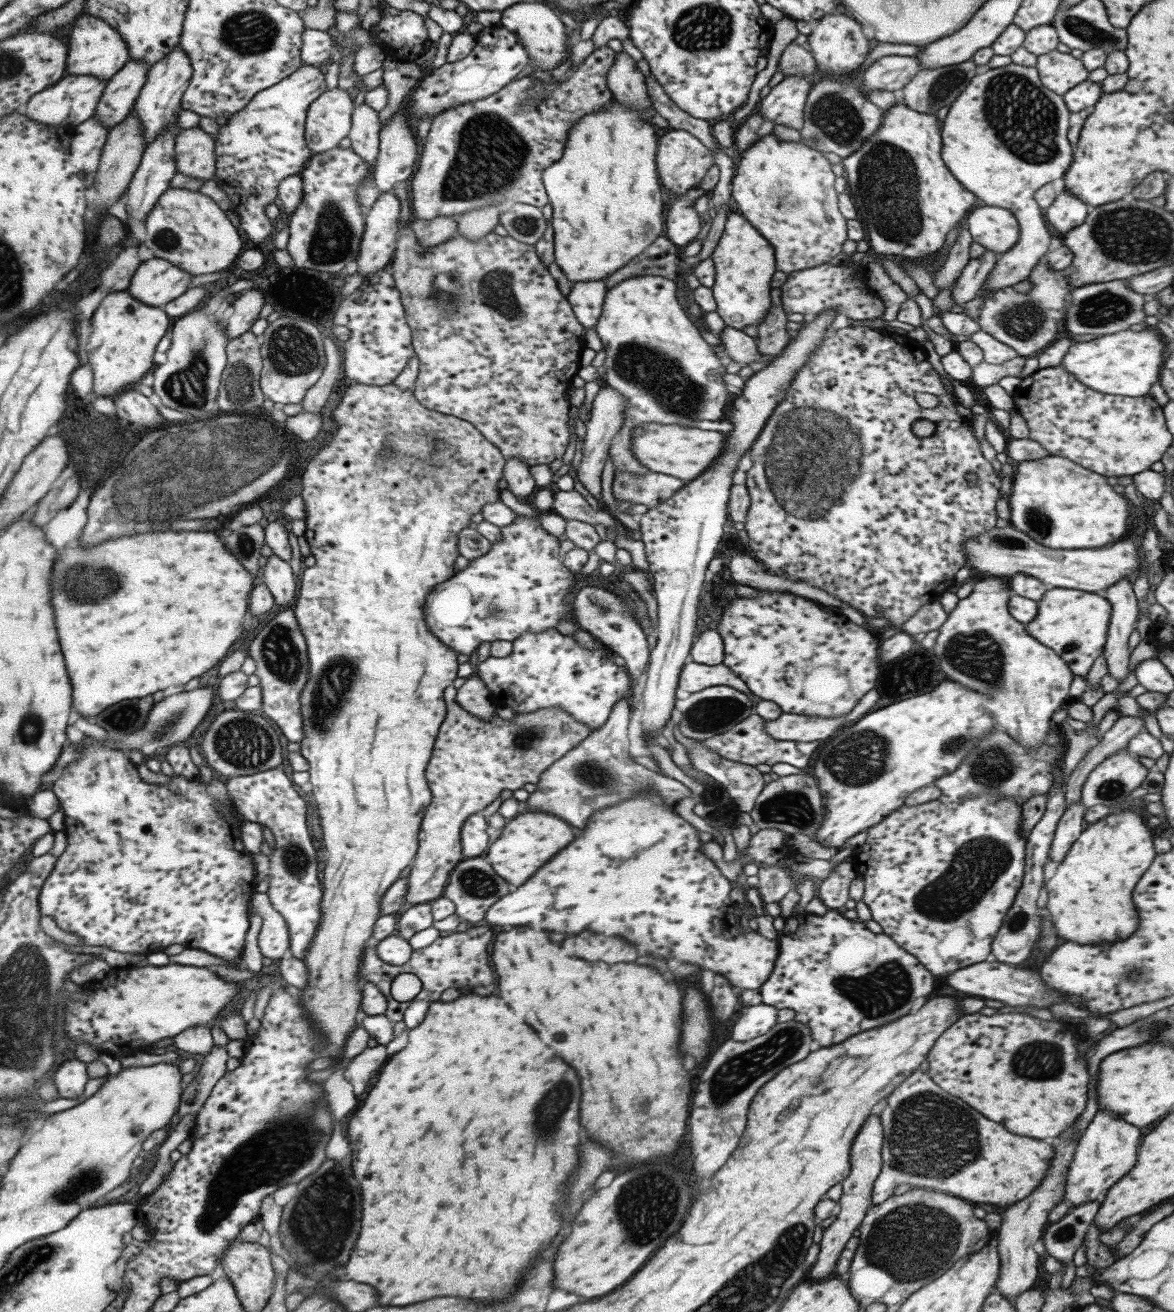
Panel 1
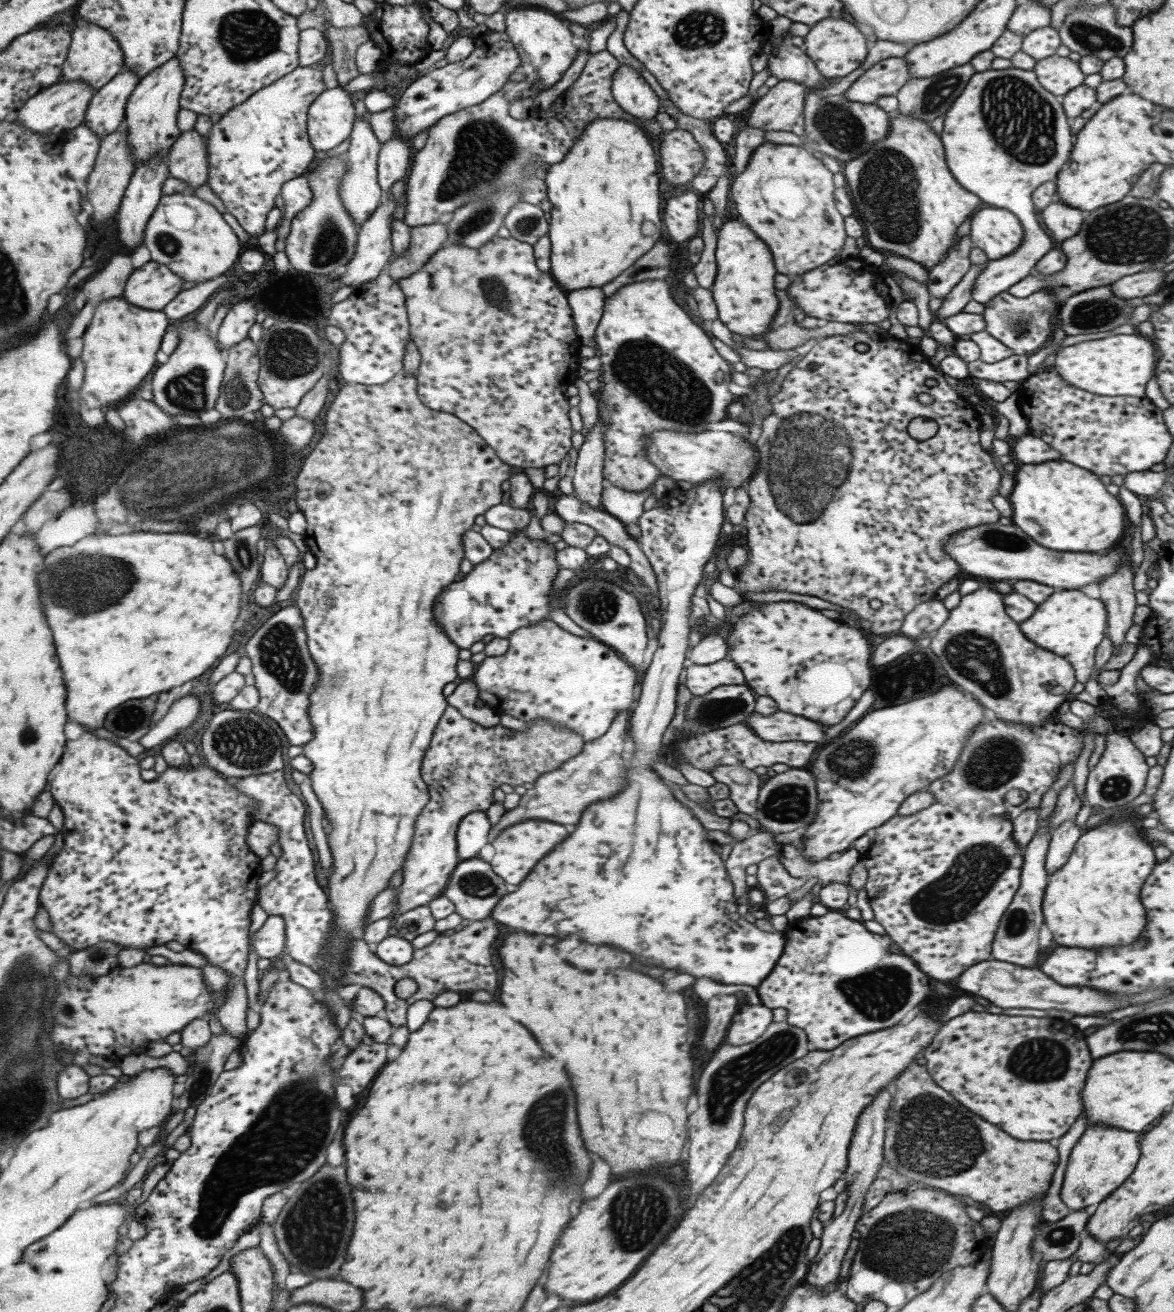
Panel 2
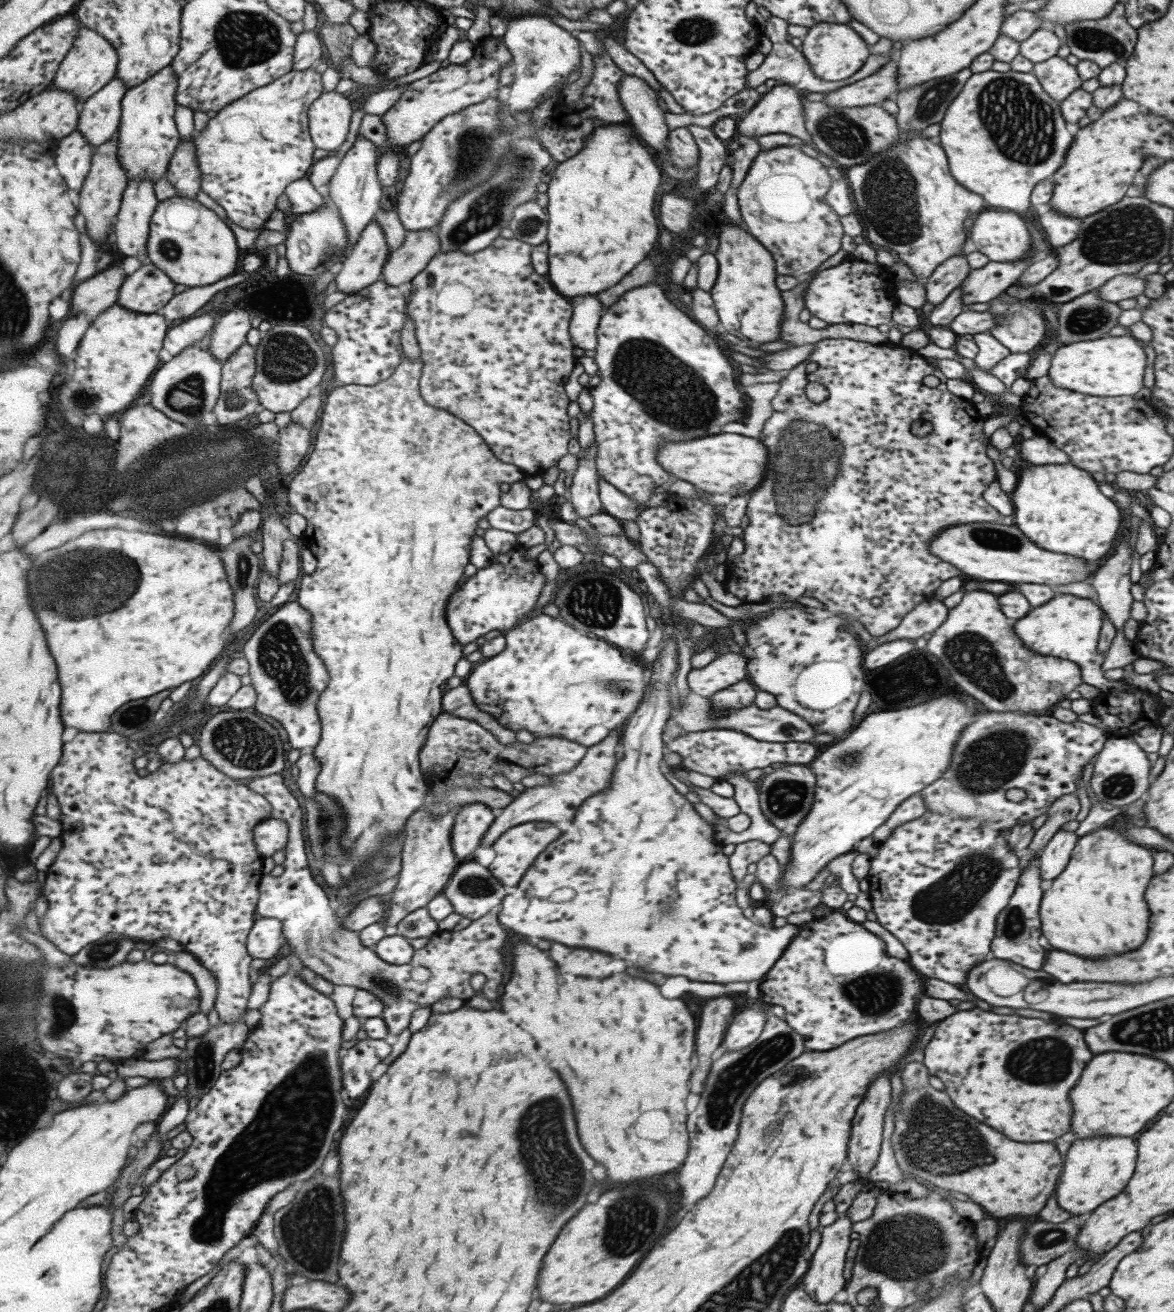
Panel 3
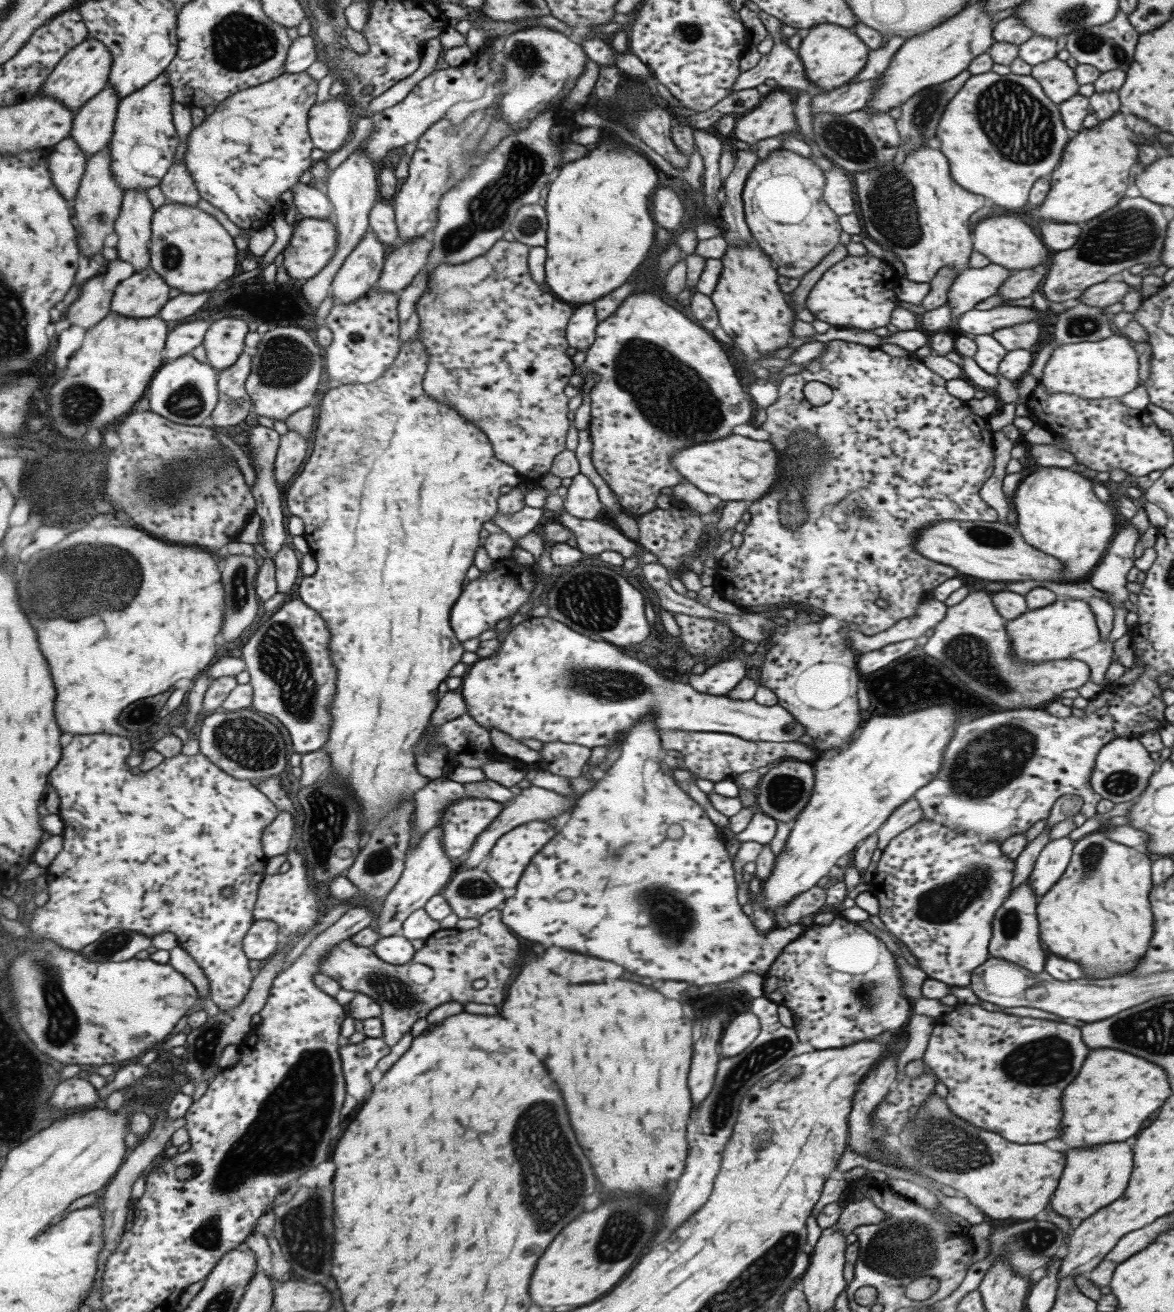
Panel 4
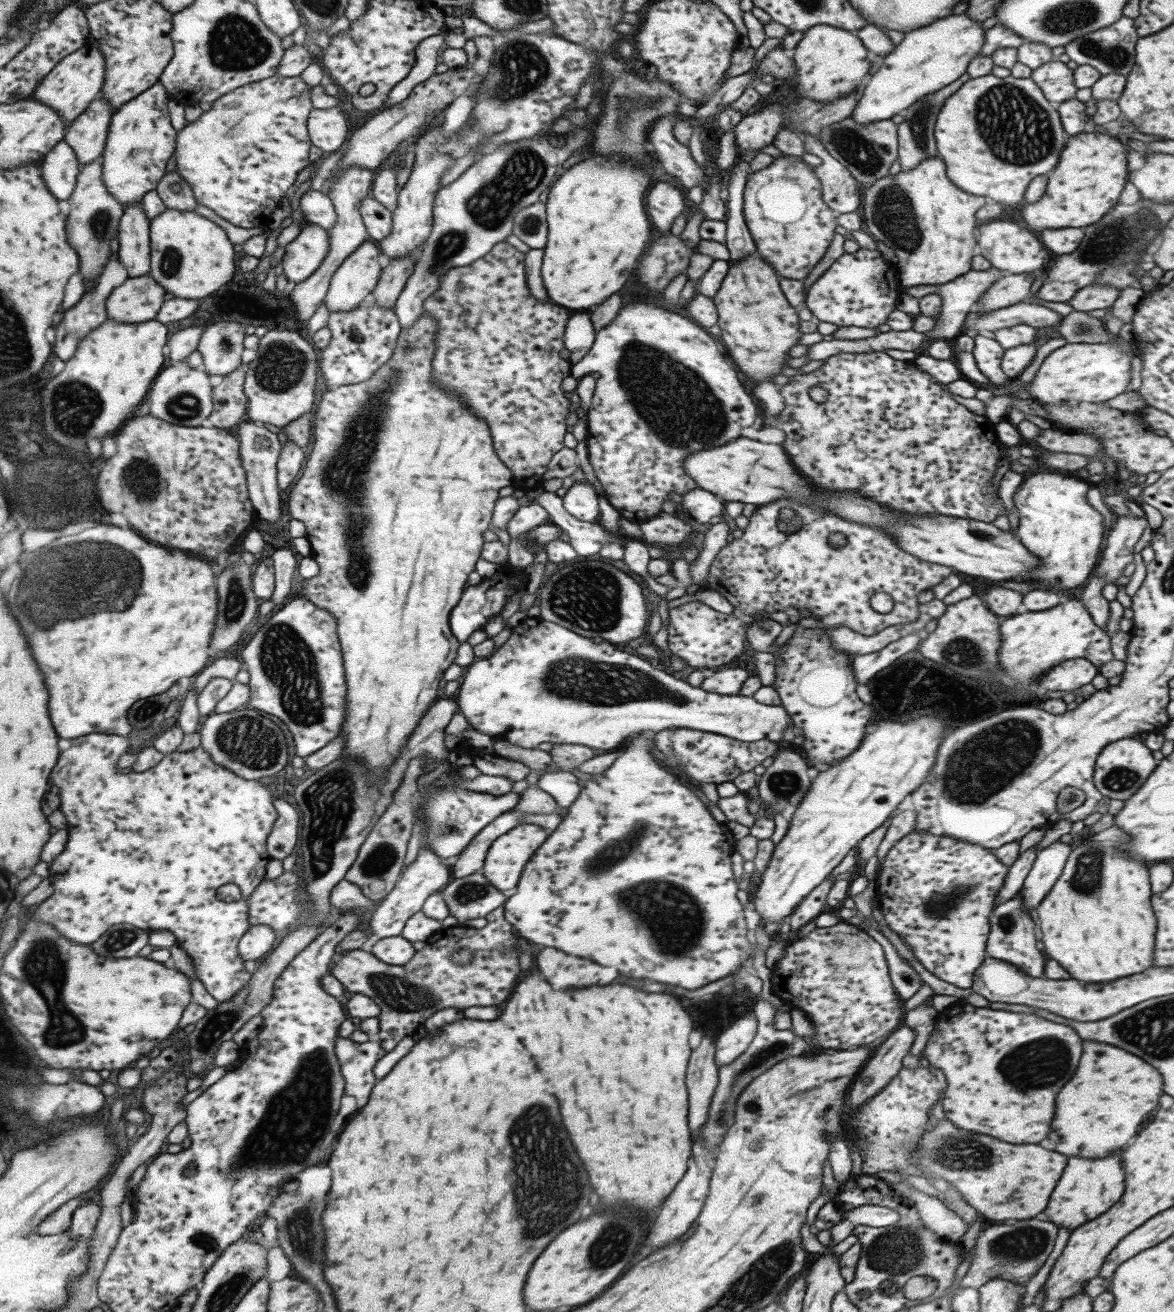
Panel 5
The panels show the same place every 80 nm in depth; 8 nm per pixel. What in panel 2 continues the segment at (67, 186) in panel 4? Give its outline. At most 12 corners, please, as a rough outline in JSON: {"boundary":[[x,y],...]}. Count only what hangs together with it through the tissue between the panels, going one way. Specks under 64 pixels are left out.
{"boundary":[[83,124],[69,132],[64,160],[84,186],[102,139]]}

